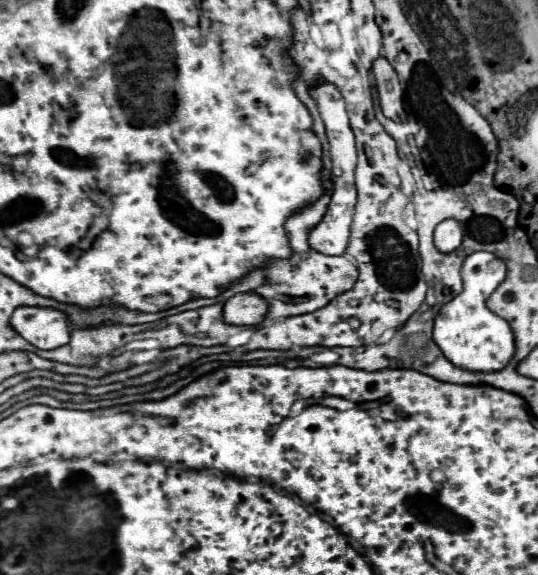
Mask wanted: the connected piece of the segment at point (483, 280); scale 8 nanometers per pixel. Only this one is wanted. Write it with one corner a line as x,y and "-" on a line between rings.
478,251
465,258
461,276
463,292
439,310
435,318
433,340
447,356
447,360
451,360
455,366
463,370
475,370
475,372
503,370
515,354
515,338
509,324
497,314
493,314
485,306
485,300
505,280
507,276
505,262
494,253

